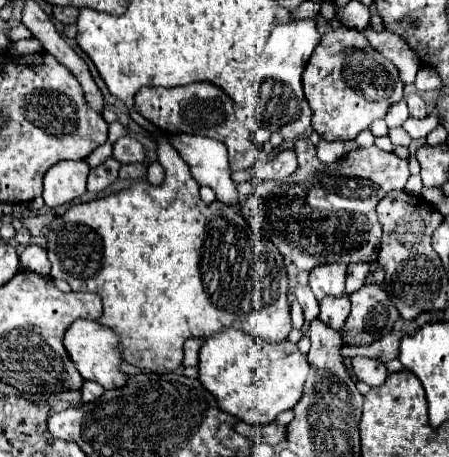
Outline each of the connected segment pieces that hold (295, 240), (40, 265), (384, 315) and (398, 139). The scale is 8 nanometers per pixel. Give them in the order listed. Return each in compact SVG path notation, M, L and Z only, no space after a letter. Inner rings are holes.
M300 137L294 143L294 151L298 155L298 169L286 181L266 181L256 187L254 195L248 197L244 207L240 207L242 217L252 225L254 231L266 233L270 241L278 247L284 259L292 261L300 271L312 271L324 263L358 263L358 261L374 261L382 237L380 223L376 219L376 203L392 189L404 189L410 173L408 161L400 159L394 153L386 153L378 147L356 149L336 163L322 163L316 157L316 147L308 137ZM310 177L310 187L304 179Z
M37 245L27 246L19 261L26 271L32 271L32 273L38 273L38 275L44 275L44 277L50 275L51 264L47 252Z
M376 283L360 287L354 295L350 295L350 303L352 311L342 327L346 345L372 345L382 339L400 317L386 291Z
M396 127L396 129L390 129L388 131L388 137L390 137L390 141L394 143L394 145L404 145L404 147L408 147L410 145L410 135L402 129L402 127Z

